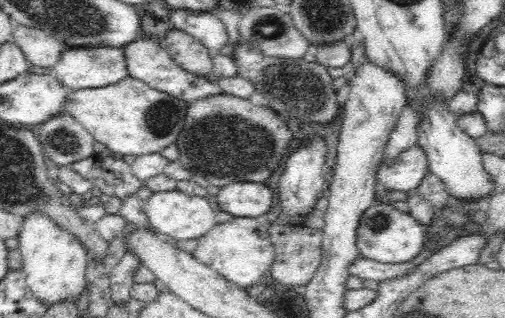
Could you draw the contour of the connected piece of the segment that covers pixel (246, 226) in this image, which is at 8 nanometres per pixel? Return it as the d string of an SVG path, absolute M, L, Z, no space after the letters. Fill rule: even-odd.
M232 217L224 223L216 223L202 237L192 255L198 262L214 269L238 287L247 288L269 279L269 271L275 258L268 227L262 223L266 219Z

